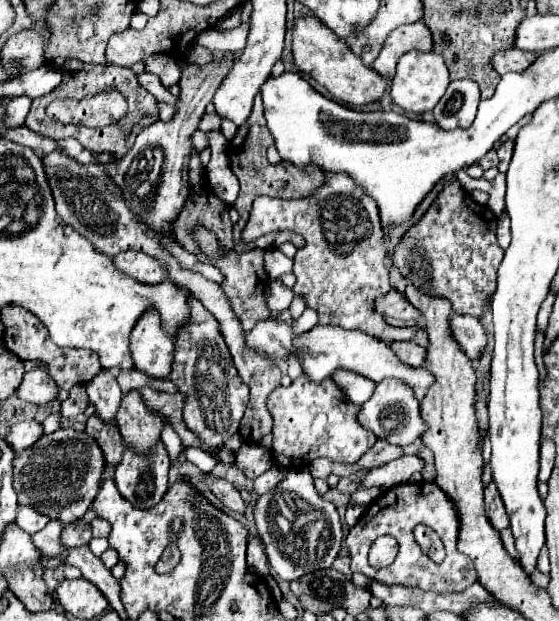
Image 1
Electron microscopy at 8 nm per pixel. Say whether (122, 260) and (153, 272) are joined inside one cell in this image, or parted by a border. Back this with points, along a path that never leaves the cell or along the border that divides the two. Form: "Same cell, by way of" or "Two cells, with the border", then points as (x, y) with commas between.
Same cell, by way of (129, 267), (142, 270)

